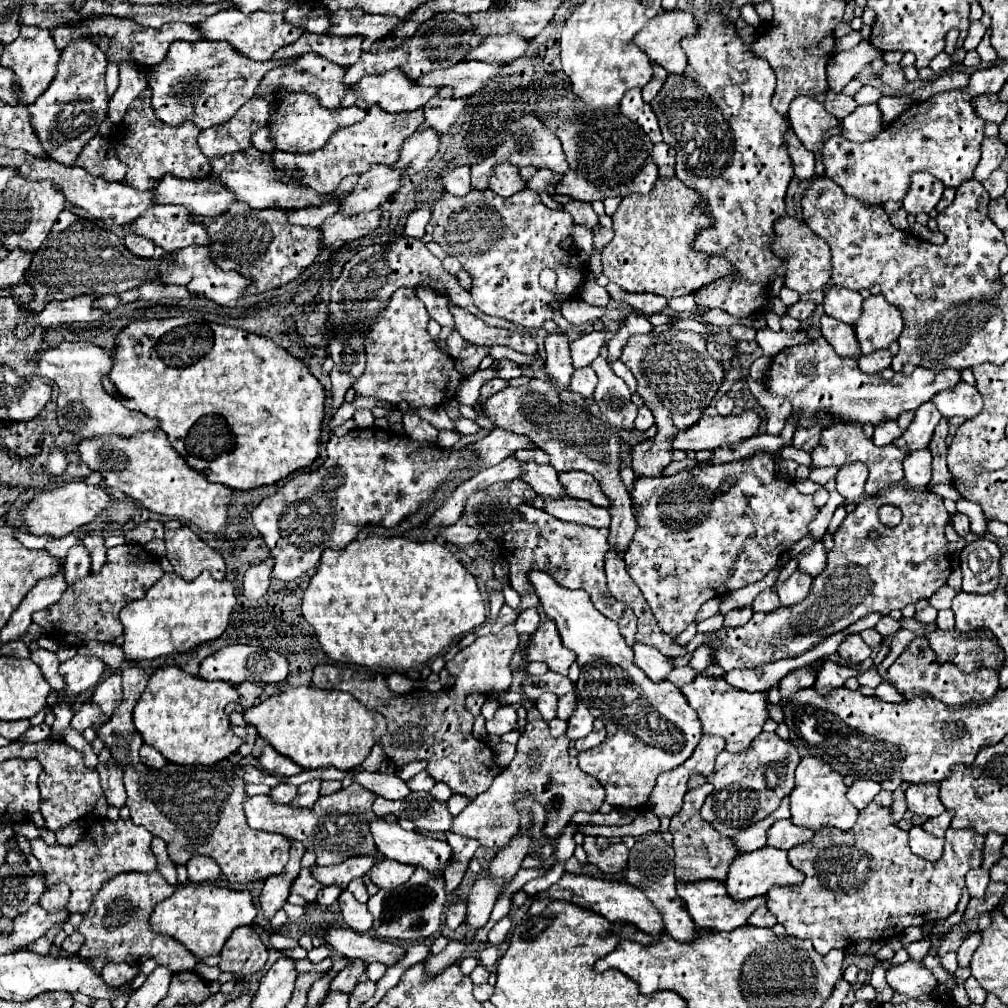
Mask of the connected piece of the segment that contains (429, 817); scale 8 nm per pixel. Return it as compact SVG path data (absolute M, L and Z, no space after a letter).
M411 792L401 800L385 800L377 796L373 802L375 816L385 816L393 812L397 818L411 820L417 830L427 832L447 832L453 826L453 816L449 814L447 802L435 800L429 792Z

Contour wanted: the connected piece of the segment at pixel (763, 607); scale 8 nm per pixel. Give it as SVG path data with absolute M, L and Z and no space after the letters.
M763 590L751 604L753 612L771 612L771 610L777 610L781 604L779 604L779 598L777 598L777 592L773 590Z

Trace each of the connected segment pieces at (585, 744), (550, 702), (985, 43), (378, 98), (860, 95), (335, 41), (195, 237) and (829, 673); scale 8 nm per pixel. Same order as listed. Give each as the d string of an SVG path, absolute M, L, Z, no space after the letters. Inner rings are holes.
M599 730L599 732L591 732L589 736L585 736L583 740L577 740L575 742L575 748L577 751L583 751L597 746L597 744L601 744L605 740L605 730Z
M543 694L537 702L535 702L537 710L541 712L545 722L551 722L555 718L555 710L557 710L557 696L555 694Z
M990 29L987 30L976 50L981 60L985 62L989 63L998 60L997 53L995 52L990 43Z
M393 68L393 70L377 74L377 76L365 76L365 78L361 78L361 82L349 86L349 90L347 90L341 102L341 107L357 106L366 110L375 106L375 104L379 104L379 108L383 108L387 112L393 112L393 114L395 112L411 112L415 108L425 106L437 92L439 92L439 88L419 86L401 68Z
M863 86L857 94L855 94L855 102L857 104L869 104L869 102L877 102L881 98L881 90L873 88L873 86Z
M305 32L293 44L283 46L279 50L279 56L273 56L273 58L299 56L305 52L315 52L315 54L319 54L319 56L323 56L339 66L353 66L361 58L361 38Z
M153 206L131 224L131 230L147 236L165 252L181 250L189 244L207 246L211 242L205 224L195 222L195 216L189 212L181 216L181 206Z
M823 660L823 672L819 672L813 688L817 694L829 694L831 690L841 688L849 676L857 676L857 674L859 674L857 668L841 666L831 660Z

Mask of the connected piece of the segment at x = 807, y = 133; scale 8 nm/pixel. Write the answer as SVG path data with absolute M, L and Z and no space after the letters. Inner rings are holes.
M797 96L789 106L787 118L801 144L815 154L815 174L823 176L825 166L821 150L829 136L839 134L839 120L833 118L821 102L809 96Z

